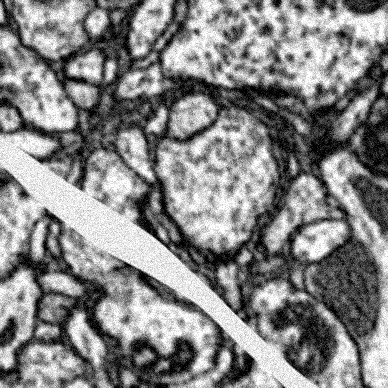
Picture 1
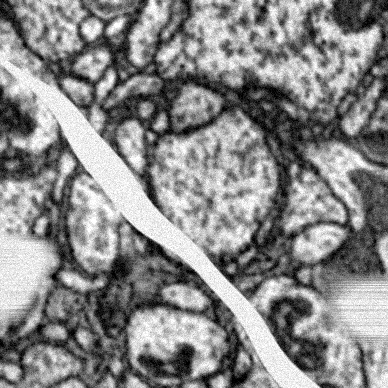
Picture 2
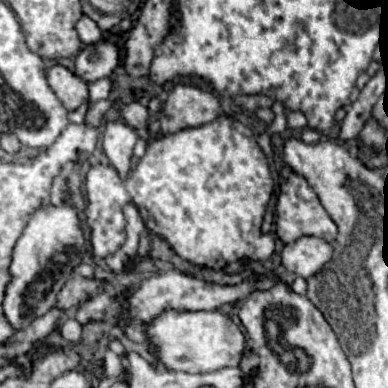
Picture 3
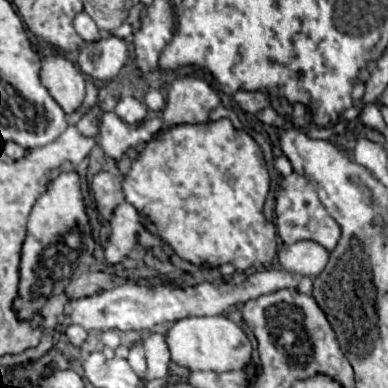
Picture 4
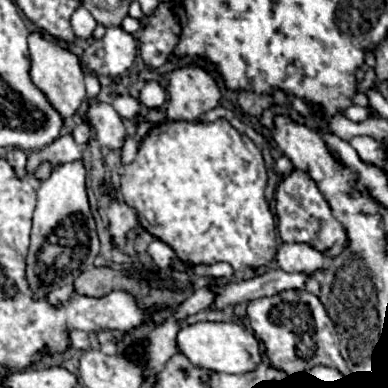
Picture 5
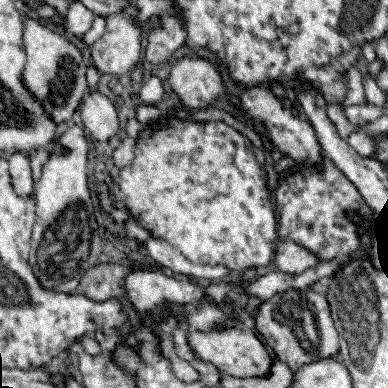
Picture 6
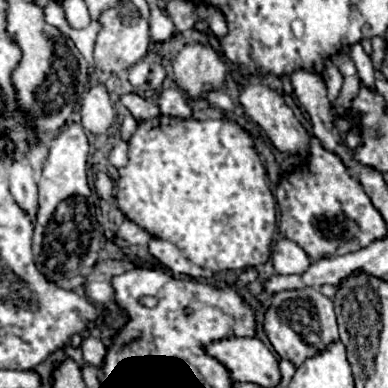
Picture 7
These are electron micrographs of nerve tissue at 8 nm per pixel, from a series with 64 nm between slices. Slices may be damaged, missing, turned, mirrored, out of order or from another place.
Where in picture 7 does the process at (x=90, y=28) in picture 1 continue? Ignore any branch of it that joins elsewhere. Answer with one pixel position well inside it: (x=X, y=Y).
(x=77, y=16)

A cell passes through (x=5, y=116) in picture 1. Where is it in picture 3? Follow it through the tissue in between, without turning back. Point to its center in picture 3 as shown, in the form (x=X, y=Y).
(x=10, y=143)

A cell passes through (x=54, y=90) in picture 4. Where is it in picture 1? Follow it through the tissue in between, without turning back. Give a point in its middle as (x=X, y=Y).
(x=86, y=97)

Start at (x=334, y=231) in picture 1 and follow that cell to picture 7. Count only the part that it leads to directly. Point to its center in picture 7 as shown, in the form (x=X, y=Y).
(x=288, y=258)

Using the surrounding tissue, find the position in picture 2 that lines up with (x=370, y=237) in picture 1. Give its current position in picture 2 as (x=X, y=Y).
(x=374, y=236)

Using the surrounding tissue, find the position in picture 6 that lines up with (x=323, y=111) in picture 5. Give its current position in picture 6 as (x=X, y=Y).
(x=323, y=111)

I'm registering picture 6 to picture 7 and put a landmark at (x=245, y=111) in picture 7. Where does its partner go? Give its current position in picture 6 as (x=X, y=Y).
(x=245, y=111)

